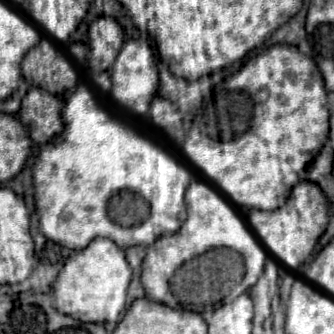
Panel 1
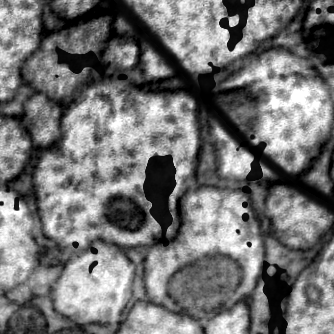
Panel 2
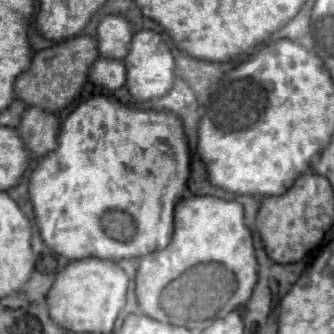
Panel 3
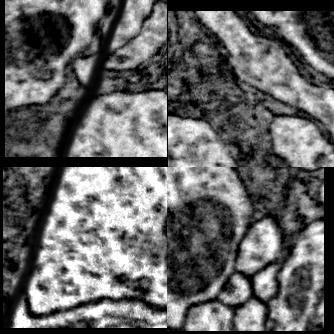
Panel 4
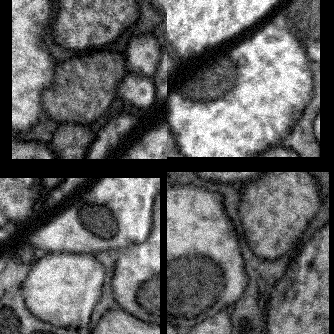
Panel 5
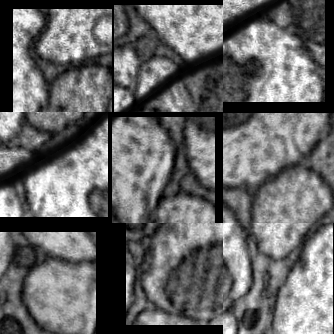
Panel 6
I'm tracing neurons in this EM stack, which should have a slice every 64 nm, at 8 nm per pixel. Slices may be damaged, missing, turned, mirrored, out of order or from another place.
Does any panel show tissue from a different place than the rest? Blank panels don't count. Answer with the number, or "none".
4

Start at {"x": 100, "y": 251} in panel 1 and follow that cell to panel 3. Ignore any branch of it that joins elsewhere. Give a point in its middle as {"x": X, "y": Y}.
{"x": 88, "y": 295}

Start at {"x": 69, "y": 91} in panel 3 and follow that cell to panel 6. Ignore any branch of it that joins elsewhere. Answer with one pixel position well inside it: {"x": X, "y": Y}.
{"x": 77, "y": 106}

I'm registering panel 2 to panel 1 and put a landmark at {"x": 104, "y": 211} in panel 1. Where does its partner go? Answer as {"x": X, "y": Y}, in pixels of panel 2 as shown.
{"x": 103, "y": 213}

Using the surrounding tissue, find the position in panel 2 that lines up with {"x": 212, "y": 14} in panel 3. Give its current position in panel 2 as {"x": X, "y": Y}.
{"x": 204, "y": 25}

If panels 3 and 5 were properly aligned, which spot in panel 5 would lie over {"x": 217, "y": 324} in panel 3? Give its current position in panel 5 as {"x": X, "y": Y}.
{"x": 205, "y": 321}

